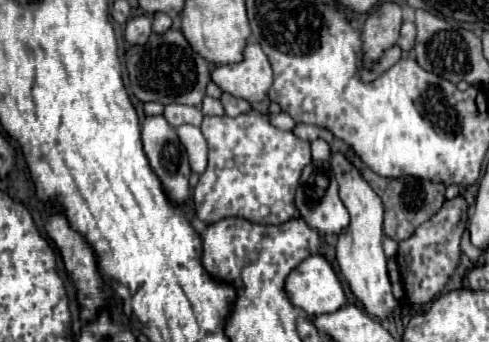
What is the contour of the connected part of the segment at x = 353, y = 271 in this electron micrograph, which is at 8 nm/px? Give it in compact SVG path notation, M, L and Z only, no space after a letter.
M342 152L332 154L330 162L340 186L340 198L350 214L350 224L338 236L338 244L336 244L336 258L338 258L340 270L346 282L350 284L352 294L364 304L366 312L384 320L398 308L398 300L392 294L388 270L386 270L386 256L382 252L382 236L384 236L382 234L382 214L384 214L382 200L378 198L378 194L374 194L370 184L362 178L360 170Z

